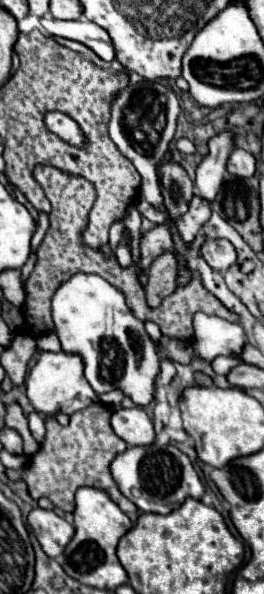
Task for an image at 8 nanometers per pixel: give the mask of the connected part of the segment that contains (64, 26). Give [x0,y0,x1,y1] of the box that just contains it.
[41,16,115,62]

